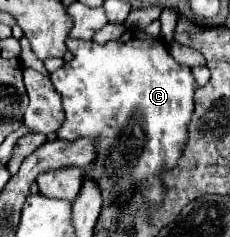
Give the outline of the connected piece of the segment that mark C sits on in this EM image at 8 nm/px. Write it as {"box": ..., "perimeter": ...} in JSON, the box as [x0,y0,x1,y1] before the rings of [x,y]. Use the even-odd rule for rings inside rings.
{"box":[50,31,194,205],"perimeter":[[[132,31],[122,33],[118,39],[108,41],[108,61],[104,45],[94,41],[68,39],[68,51],[74,55],[70,63],[64,63],[58,71],[50,75],[56,91],[62,95],[62,105],[66,113],[64,125],[58,129],[60,139],[76,141],[78,137],[92,137],[98,147],[96,163],[86,169],[86,175],[92,177],[102,191],[104,201],[116,201],[116,197],[128,197],[136,185],[148,181],[148,199],[154,205],[160,205],[164,189],[156,177],[160,171],[172,167],[180,159],[180,149],[188,135],[188,121],[194,111],[194,77],[188,67],[182,67],[172,59],[166,45],[160,39],[150,37],[140,31],[136,37]]]}

